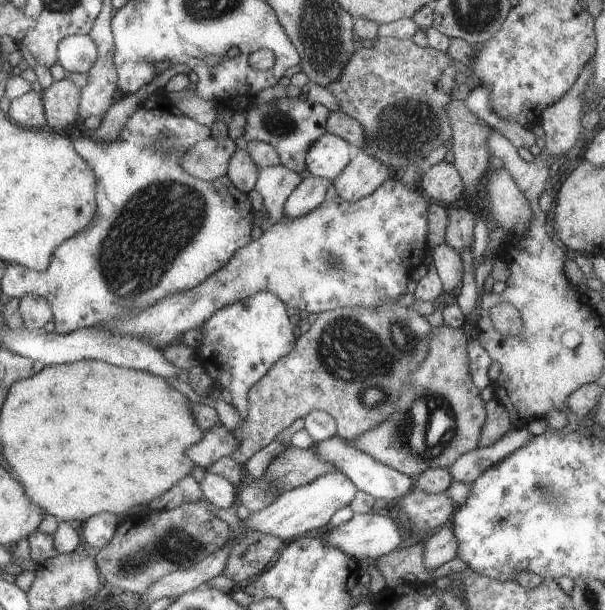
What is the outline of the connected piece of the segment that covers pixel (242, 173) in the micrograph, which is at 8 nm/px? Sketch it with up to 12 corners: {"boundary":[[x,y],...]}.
{"boundary":[[237,148],[226,176],[249,194],[259,171],[246,149]]}

